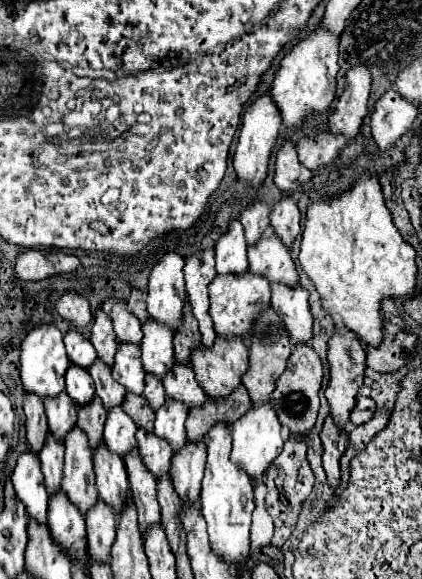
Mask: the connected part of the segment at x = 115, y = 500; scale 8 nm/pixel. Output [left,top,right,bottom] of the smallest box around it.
[94,444,130,516]

